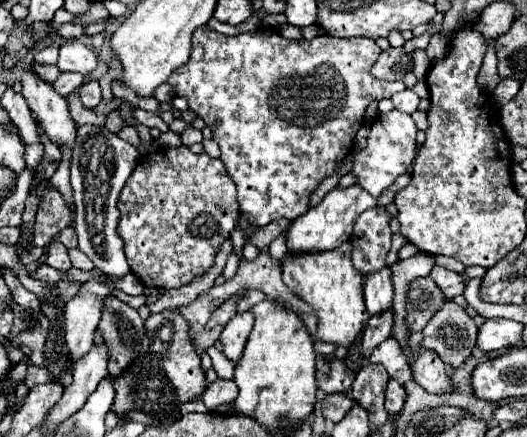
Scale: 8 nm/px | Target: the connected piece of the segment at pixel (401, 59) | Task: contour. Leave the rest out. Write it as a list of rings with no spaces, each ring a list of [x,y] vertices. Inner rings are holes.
[[[390,47],[380,53],[370,73],[380,81],[398,81],[404,79],[404,75],[412,69],[412,65],[414,65],[412,55],[408,55],[404,49]]]

